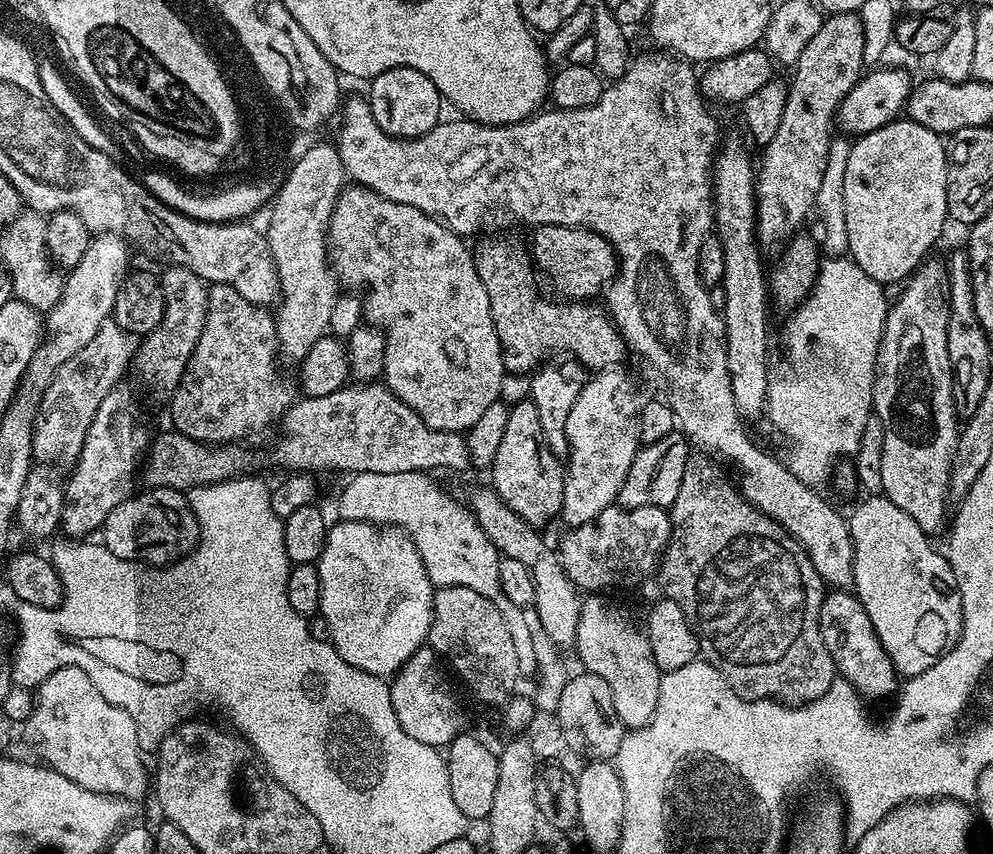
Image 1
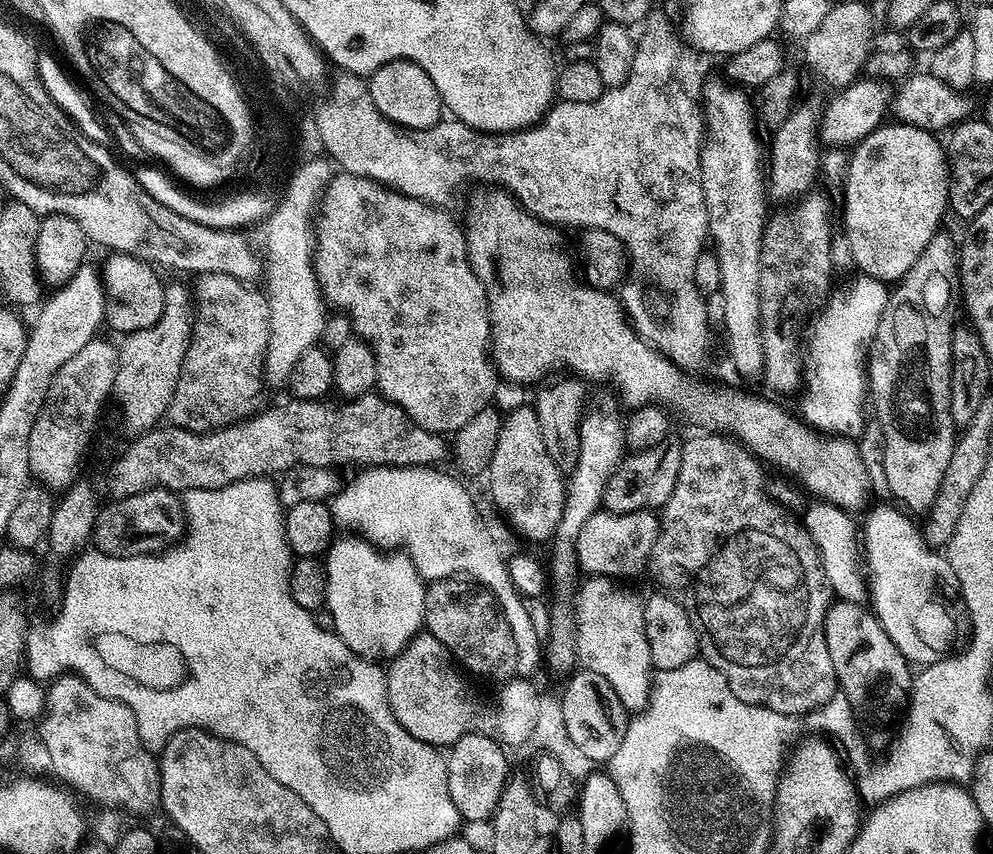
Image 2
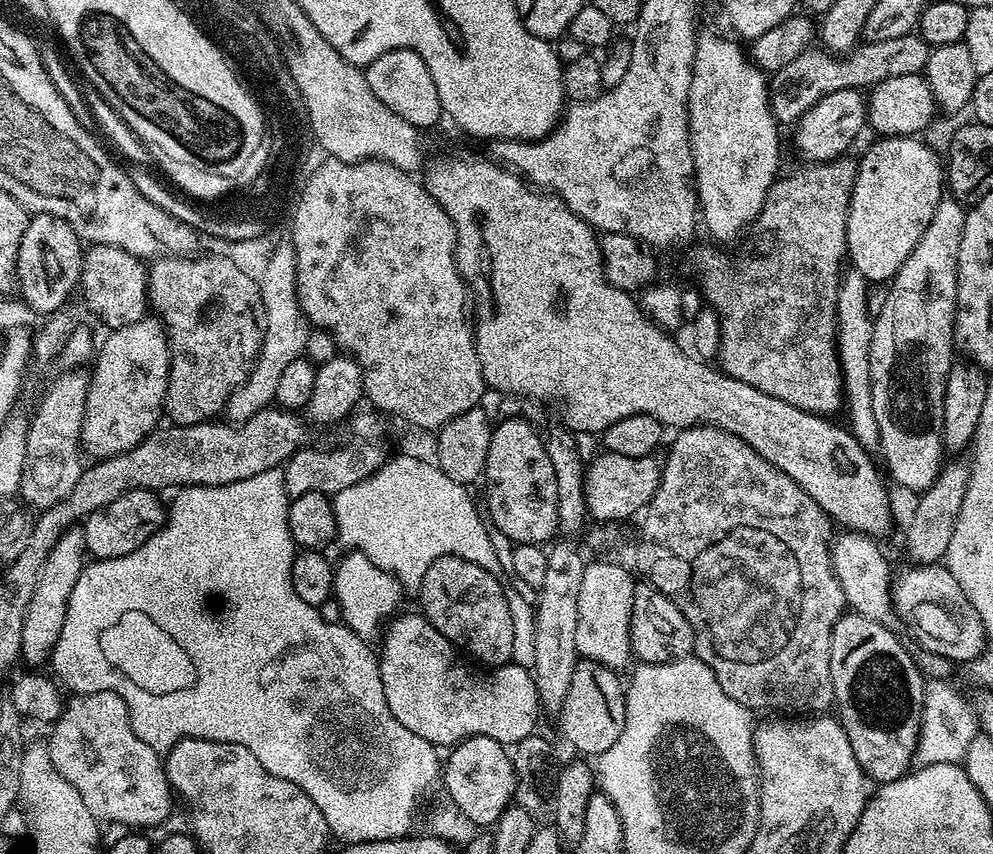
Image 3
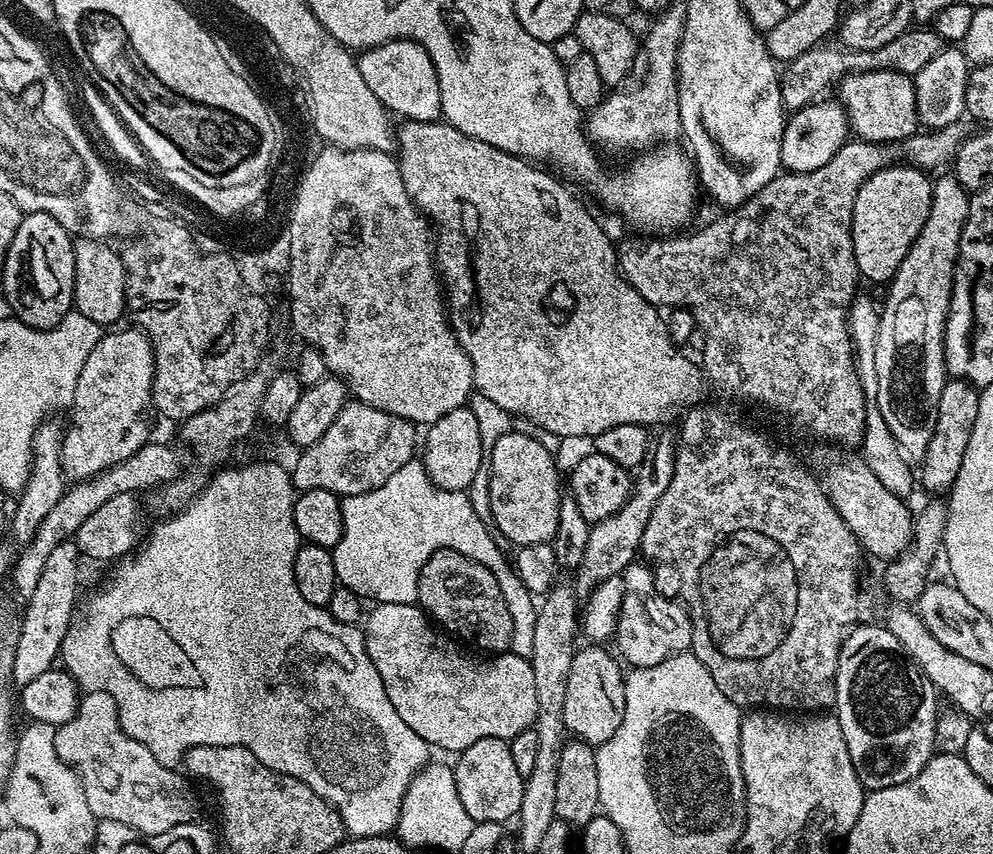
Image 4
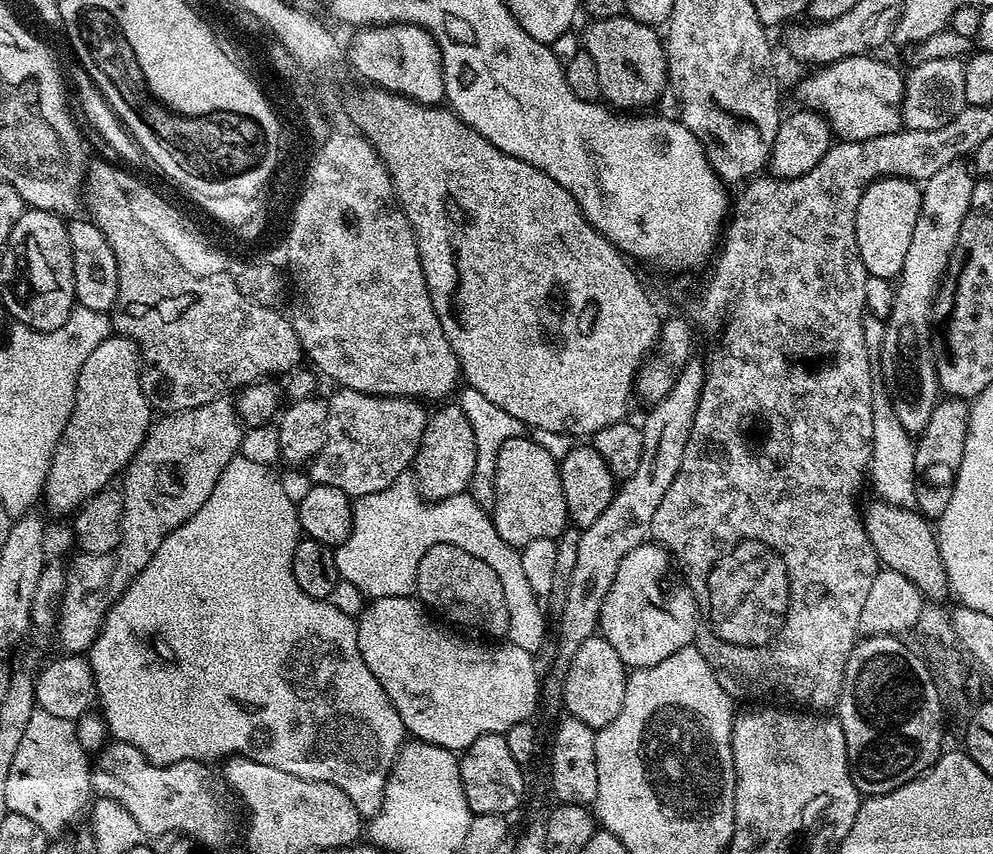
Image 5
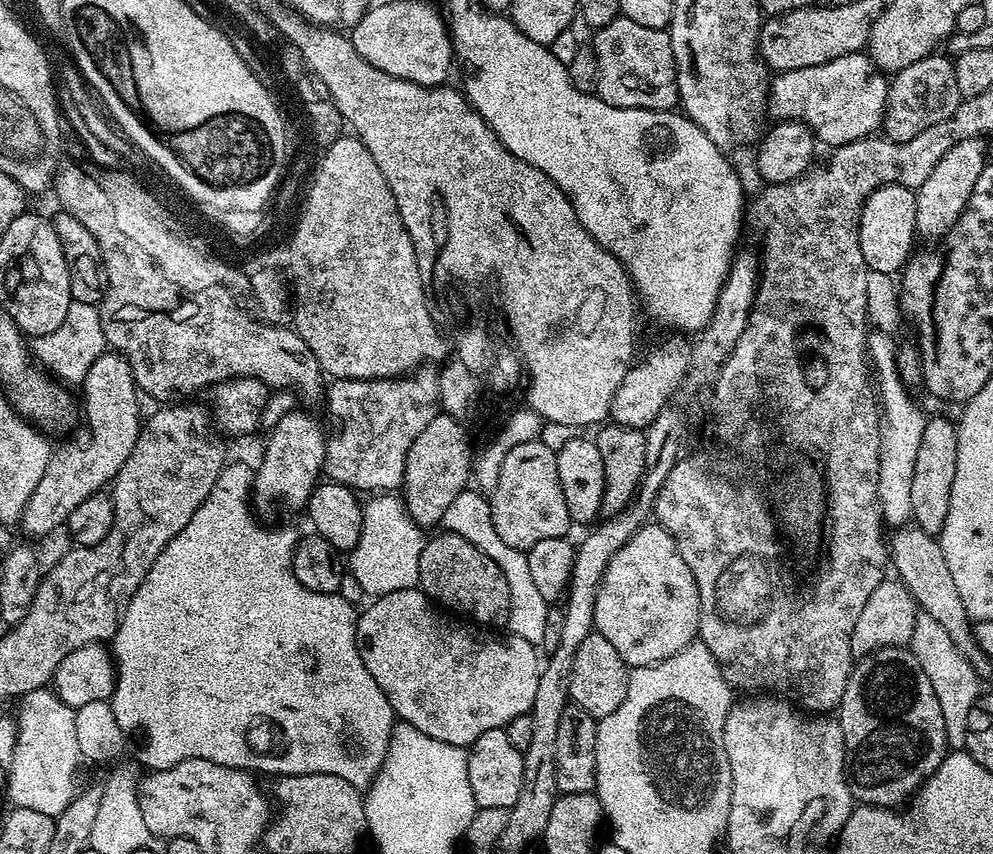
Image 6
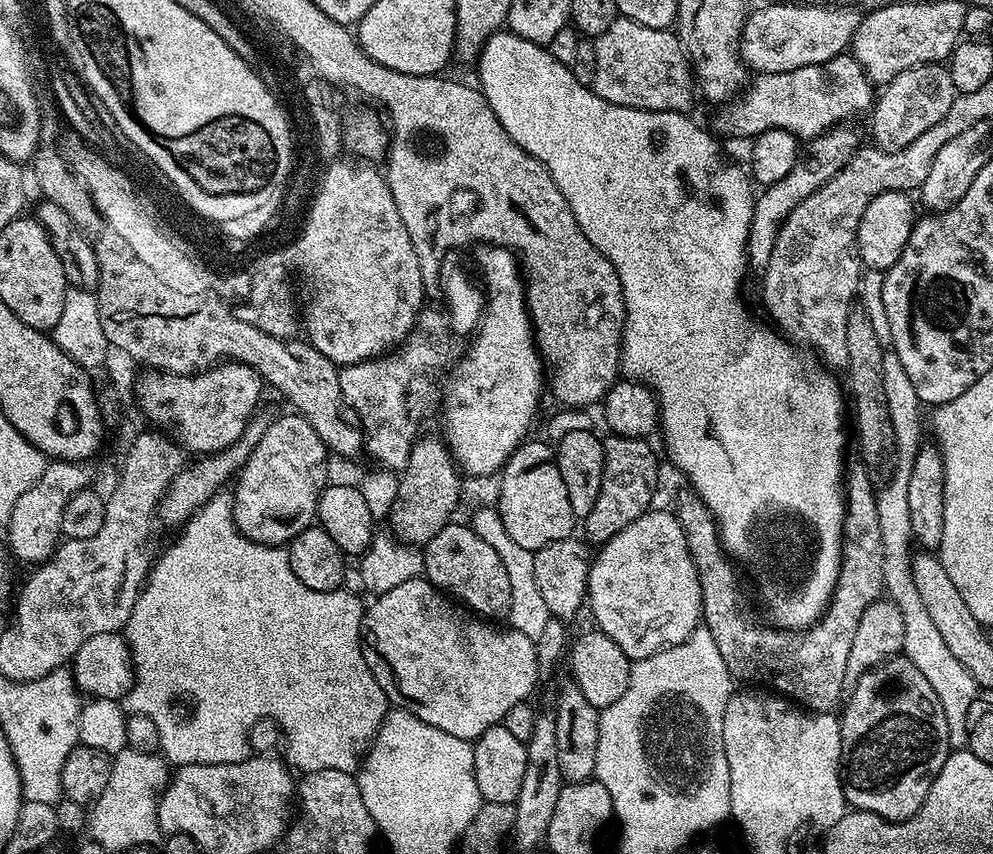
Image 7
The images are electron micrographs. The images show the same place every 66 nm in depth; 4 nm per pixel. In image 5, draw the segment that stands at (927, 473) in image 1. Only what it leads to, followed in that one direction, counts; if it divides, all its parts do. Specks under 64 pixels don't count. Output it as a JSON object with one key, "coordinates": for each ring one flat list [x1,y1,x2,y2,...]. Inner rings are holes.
{"coordinates":[[958,160,950,162,950,166,942,166,938,174,923,181,920,193,922,206,918,210,918,222,914,226,914,235,910,237,910,250,906,250,906,262,898,277,900,285,896,288,892,309,884,320,885,336,879,349,878,376,883,381,894,417,898,418,901,426,911,434,919,434,926,430,926,422,930,422,930,414,934,414,934,406,938,403,936,363,932,353,932,302,940,291,944,273,948,271,952,251,958,242,958,230,962,230,962,222,966,222,975,185,973,169,967,163]]}

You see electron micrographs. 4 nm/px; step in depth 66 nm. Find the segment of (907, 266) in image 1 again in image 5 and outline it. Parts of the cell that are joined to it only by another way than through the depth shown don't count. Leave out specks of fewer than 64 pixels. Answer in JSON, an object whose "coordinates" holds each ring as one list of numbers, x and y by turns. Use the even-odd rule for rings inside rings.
{"coordinates":[[885,176,876,180,862,194,856,215,856,241,862,266,866,266,869,277,888,280,899,277,906,262,906,250,910,250,910,237,918,222,918,210,922,206,921,185,914,180,903,180,897,176]]}

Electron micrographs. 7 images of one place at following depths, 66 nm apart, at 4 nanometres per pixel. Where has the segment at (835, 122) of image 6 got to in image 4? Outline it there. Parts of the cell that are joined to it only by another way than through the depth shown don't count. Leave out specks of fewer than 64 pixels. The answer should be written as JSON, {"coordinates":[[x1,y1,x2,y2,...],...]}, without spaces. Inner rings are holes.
{"coordinates":[[888,69,853,72,839,82,838,90,839,103,843,104,844,113,848,115,848,127,859,139,875,144,894,144,917,132,920,119,916,113,916,81,911,75]]}

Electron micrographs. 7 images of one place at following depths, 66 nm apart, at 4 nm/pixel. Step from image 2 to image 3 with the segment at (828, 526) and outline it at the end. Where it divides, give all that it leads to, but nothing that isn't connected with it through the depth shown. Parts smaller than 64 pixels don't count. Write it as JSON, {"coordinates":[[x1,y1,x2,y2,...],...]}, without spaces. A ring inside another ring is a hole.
{"coordinates":[[844,530,840,533,831,541,830,547,832,569,840,583,845,605,851,611,862,614,862,618,870,618,882,626,895,629,898,617,895,608,892,607,894,576,888,570,888,560,879,548,880,544,873,537,860,532]]}

